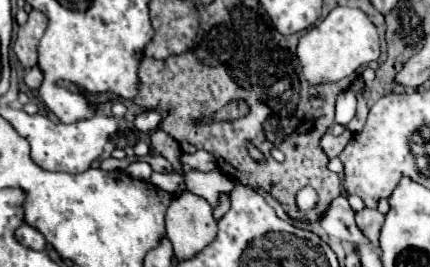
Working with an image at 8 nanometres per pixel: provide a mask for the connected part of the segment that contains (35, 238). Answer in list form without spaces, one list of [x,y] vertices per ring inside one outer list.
[[[22,225],[18,231],[16,231],[16,239],[24,245],[24,247],[30,247],[30,249],[36,249],[36,251],[42,251],[46,247],[46,239],[44,235],[30,227],[30,225]]]

